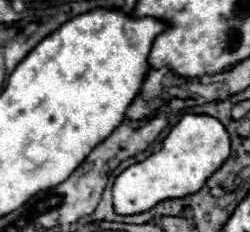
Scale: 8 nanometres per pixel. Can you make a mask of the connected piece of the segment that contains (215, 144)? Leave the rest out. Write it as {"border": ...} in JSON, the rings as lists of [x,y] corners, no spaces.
{"border":[[[183,114],[165,138],[161,150],[147,160],[123,170],[113,184],[113,206],[117,214],[139,214],[161,200],[183,198],[197,192],[205,180],[229,158],[231,138],[227,128],[209,114]]]}

